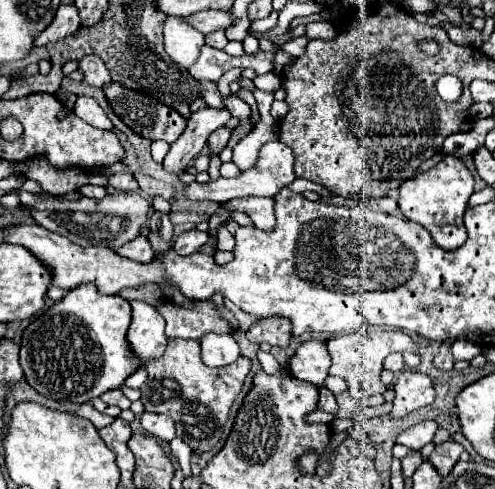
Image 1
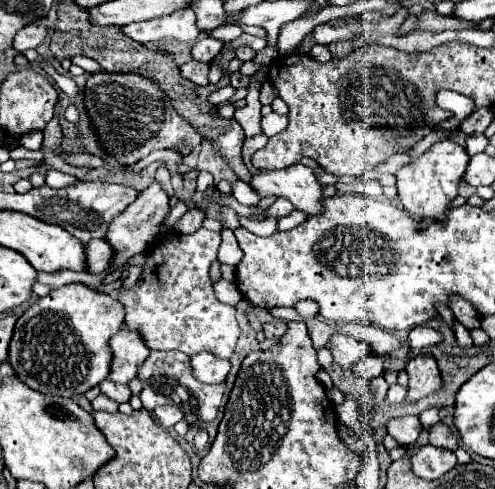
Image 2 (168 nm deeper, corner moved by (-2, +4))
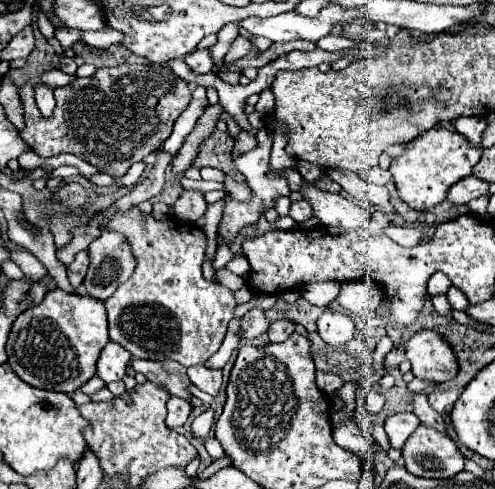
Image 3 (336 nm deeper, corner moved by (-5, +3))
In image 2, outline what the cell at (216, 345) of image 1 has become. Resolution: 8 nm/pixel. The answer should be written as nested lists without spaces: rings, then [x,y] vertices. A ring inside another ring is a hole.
[[[207,350],[195,354],[191,358],[191,366],[193,366],[193,374],[199,382],[205,384],[215,384],[215,382],[223,382],[225,376],[229,374],[229,360],[223,360]]]

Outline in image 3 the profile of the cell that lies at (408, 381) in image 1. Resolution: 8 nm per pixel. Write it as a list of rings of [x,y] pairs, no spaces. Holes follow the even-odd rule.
[[[422,329],[408,337],[404,341],[404,351],[418,379],[430,379],[442,385],[458,373],[458,359],[450,343],[432,329]]]

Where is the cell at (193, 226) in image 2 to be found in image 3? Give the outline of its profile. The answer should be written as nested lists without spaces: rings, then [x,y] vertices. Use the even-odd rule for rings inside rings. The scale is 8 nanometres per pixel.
[[[182,191],[178,201],[174,203],[174,215],[184,223],[196,223],[206,211],[206,201],[202,191]]]

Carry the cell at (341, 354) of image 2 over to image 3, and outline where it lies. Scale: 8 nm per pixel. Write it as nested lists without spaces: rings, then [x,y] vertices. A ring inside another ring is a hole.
[[[326,309],[318,317],[316,325],[318,325],[316,333],[322,337],[324,343],[328,343],[332,347],[342,347],[346,341],[350,341],[354,337],[354,323],[344,313],[336,313],[336,311]]]

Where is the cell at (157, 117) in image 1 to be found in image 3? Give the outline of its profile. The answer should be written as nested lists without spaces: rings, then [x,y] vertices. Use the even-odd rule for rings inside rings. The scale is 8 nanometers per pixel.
[[[126,63],[102,67],[92,77],[78,77],[68,87],[54,89],[56,107],[52,117],[38,113],[30,83],[20,85],[18,93],[24,103],[24,129],[18,133],[34,153],[44,159],[58,153],[74,153],[102,173],[122,177],[132,163],[142,161],[168,139],[174,121],[190,103],[192,91],[186,81],[164,65]]]

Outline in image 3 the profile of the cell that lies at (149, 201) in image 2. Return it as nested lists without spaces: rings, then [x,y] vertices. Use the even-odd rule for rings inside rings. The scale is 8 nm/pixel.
[[[102,233],[100,237],[96,237],[88,247],[88,257],[90,257],[90,265],[88,265],[82,285],[86,293],[98,301],[106,301],[116,291],[116,287],[134,273],[134,267],[136,267],[130,255],[130,249],[126,247],[126,239],[114,233]]]

